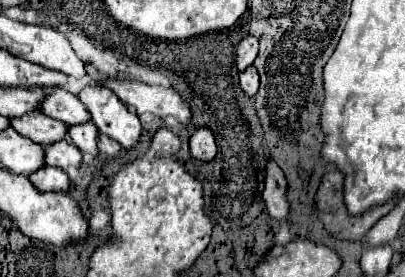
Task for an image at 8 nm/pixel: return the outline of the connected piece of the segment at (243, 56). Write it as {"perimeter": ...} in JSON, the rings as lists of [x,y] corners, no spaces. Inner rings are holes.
{"perimeter":[[[254,36],[242,38],[242,42],[236,46],[236,68],[242,72],[248,66],[252,66],[256,54],[258,54],[258,40]]]}

